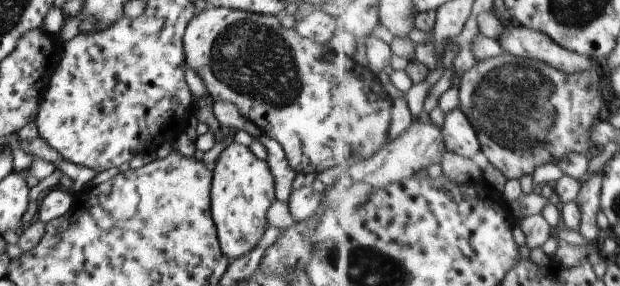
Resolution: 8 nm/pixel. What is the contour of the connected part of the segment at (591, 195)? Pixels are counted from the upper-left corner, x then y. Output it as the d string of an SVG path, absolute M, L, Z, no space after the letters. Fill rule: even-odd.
M603 173L593 174L585 184L582 184L578 196L578 205L582 212L580 231L587 240L595 244L600 241L599 226L597 226L597 212L601 209Z

